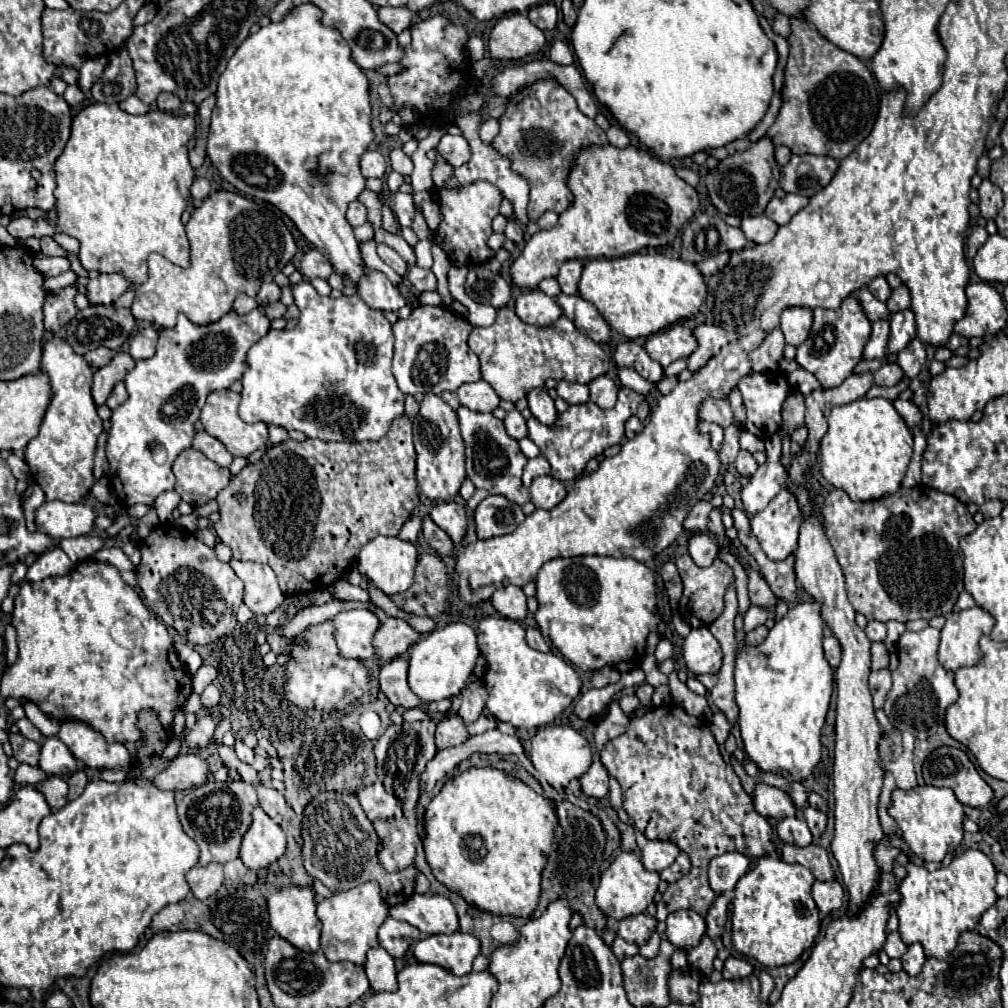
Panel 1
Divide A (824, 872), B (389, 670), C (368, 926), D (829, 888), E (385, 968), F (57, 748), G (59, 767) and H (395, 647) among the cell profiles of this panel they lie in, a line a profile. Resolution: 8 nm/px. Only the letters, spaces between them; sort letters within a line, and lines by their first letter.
A
B
C
D
E
F G
H

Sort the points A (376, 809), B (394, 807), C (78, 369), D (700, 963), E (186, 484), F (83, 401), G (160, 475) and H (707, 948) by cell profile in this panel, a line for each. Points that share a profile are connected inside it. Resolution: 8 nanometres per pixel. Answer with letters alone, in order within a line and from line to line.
A B
C F
D H
E
G

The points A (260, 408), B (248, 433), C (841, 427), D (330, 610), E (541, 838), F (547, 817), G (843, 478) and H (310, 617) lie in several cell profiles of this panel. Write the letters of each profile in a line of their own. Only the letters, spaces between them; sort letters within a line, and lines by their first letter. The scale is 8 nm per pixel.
A
B
C G
D H
E F

